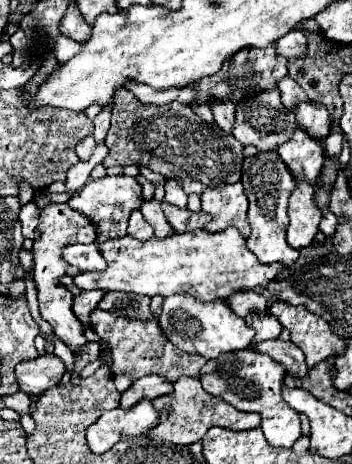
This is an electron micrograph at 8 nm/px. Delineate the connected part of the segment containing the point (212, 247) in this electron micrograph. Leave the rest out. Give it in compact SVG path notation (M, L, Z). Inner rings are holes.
M228 227L220 233L208 233L206 229L196 229L192 233L172 235L166 239L152 237L142 243L132 235L104 241L98 245L102 257L106 259L106 269L102 273L78 273L74 283L82 291L102 289L102 291L126 291L146 297L162 295L192 295L196 301L216 301L226 299L236 289L254 289L272 281L282 265L260 265L256 255L248 251L246 239Z

